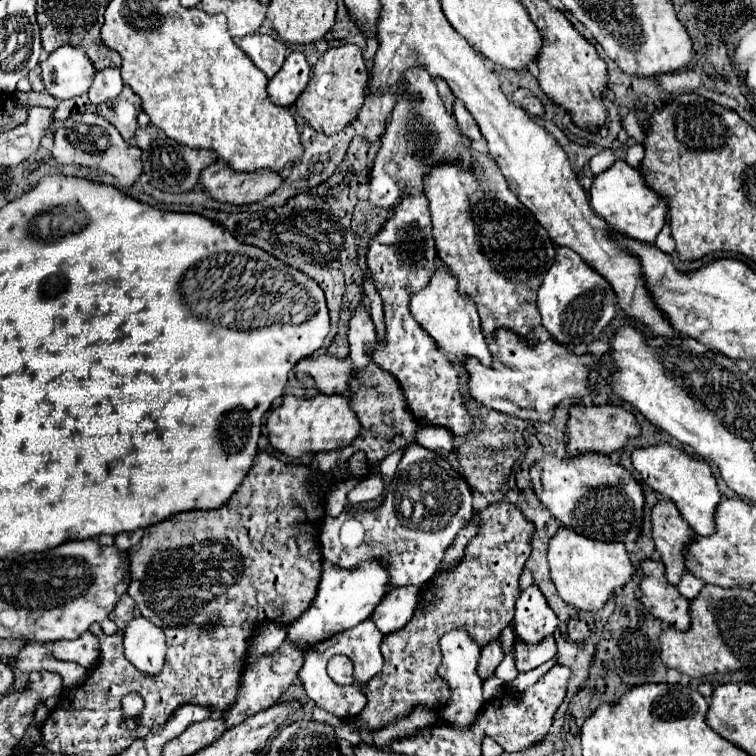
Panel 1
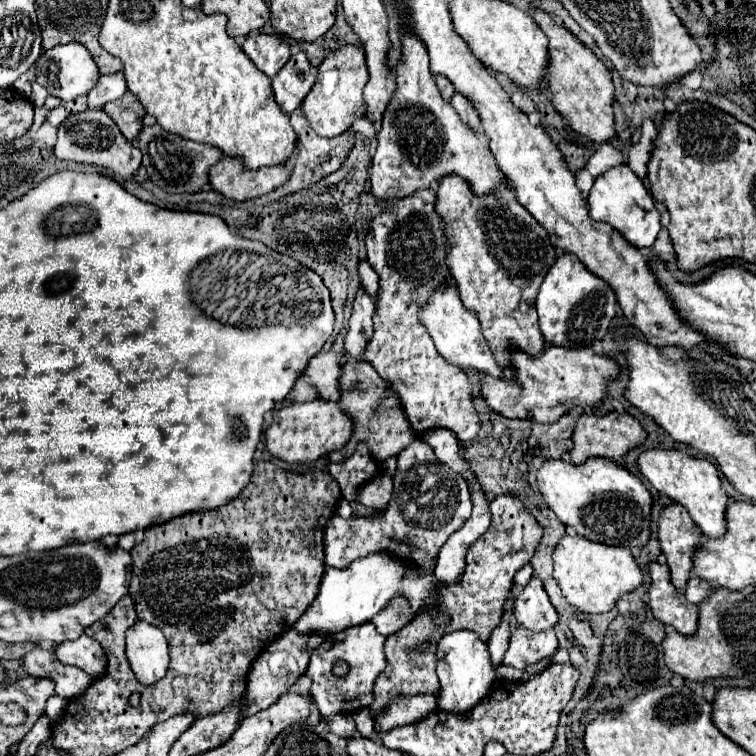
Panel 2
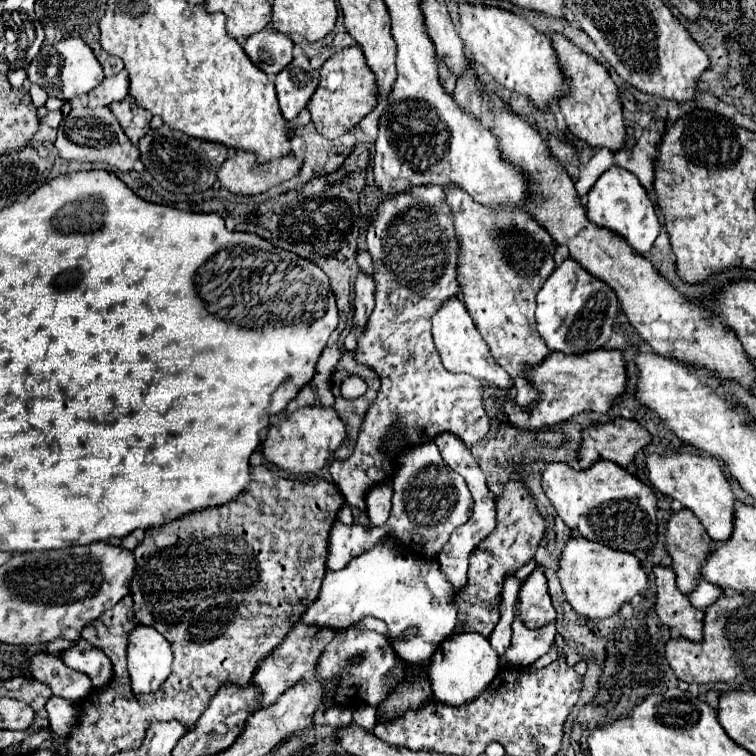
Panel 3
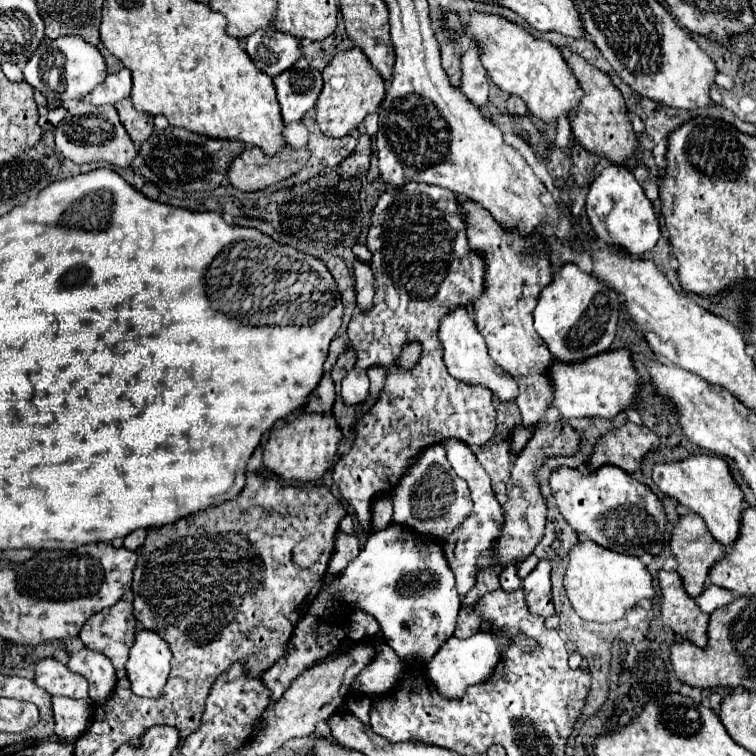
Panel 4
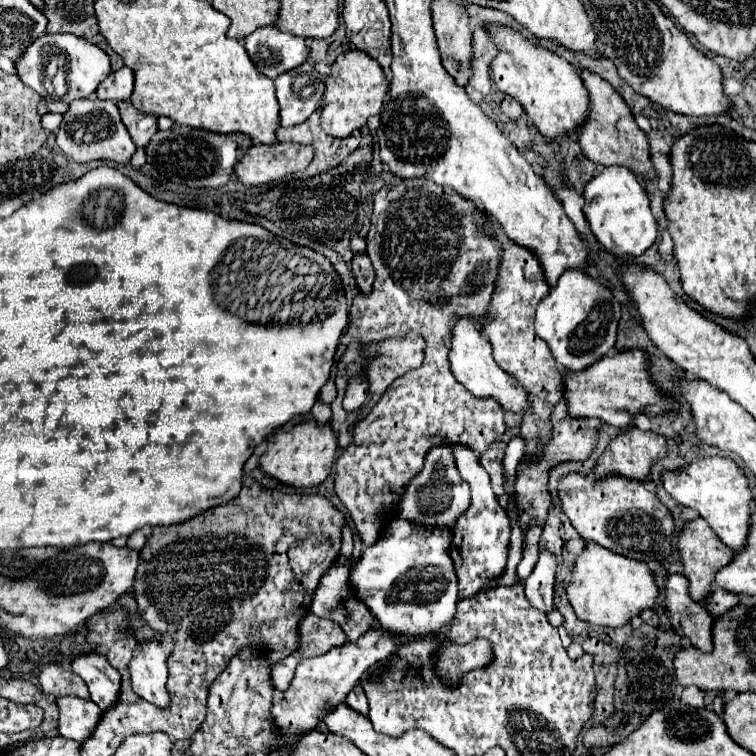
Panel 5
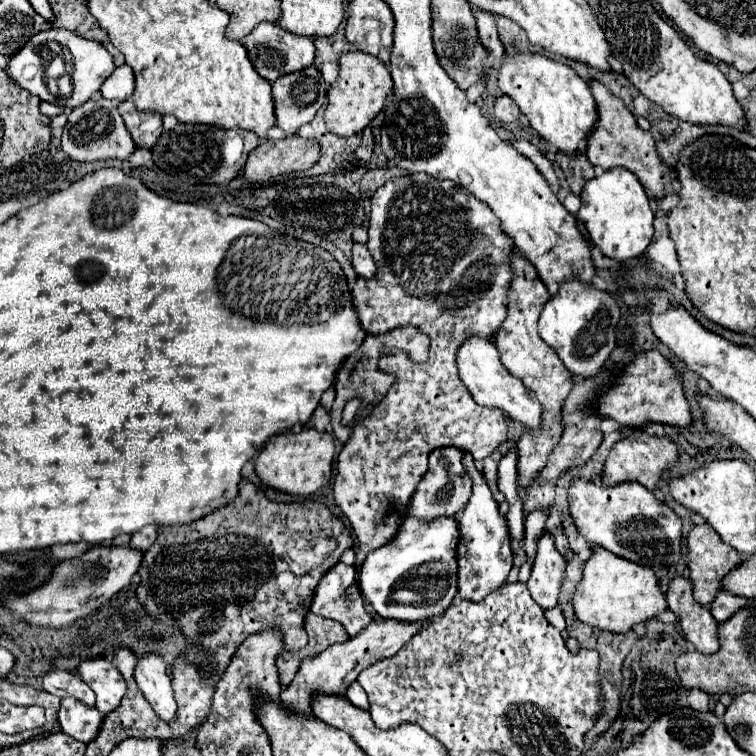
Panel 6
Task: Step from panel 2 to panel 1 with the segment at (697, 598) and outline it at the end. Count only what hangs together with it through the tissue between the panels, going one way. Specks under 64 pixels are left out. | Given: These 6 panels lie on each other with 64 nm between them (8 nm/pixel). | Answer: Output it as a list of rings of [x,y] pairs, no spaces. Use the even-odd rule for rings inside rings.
[[[686,572],[684,574],[684,580],[678,584],[678,592],[684,598],[688,598],[688,600],[694,600],[700,594],[702,588],[704,588],[704,582],[700,578],[696,578],[694,574],[690,574],[690,572]]]

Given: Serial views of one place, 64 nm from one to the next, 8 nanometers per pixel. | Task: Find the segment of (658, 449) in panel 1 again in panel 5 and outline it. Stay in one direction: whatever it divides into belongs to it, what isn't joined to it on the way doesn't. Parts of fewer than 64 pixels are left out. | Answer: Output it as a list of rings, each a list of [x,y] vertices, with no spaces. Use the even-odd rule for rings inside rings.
[[[700,458],[680,472],[664,472],[662,486],[686,508],[694,508],[710,524],[716,536],[732,550],[742,550],[748,544],[748,526],[752,514],[752,488],[744,470],[730,458]]]

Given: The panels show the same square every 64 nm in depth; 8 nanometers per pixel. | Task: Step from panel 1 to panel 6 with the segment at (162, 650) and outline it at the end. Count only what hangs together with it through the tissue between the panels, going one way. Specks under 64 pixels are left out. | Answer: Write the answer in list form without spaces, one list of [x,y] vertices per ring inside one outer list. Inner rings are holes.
[[[150,654],[140,658],[134,670],[134,678],[144,692],[146,700],[152,704],[154,712],[170,722],[176,718],[176,700],[170,678],[166,674],[166,666],[158,654]]]

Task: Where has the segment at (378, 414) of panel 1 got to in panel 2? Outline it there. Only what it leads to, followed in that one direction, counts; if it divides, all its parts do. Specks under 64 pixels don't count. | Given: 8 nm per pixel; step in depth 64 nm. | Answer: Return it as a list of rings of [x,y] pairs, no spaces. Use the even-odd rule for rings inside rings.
[[[348,354],[346,362],[342,364],[340,388],[342,388],[342,394],[340,394],[340,402],[338,404],[340,404],[340,408],[344,408],[348,412],[348,416],[352,416],[350,420],[354,422],[354,432],[352,432],[350,442],[340,452],[330,454],[332,460],[344,460],[344,458],[348,458],[354,452],[354,448],[356,448],[356,444],[360,440],[368,440],[370,452],[380,462],[384,462],[390,456],[398,456],[414,440],[414,432],[408,426],[408,420],[406,420],[404,410],[400,408],[398,400],[394,396],[390,396],[384,402],[380,402],[380,398],[384,398],[384,394],[386,394],[388,384],[384,384],[378,378],[378,372],[372,366],[368,366],[368,362],[354,360]]]

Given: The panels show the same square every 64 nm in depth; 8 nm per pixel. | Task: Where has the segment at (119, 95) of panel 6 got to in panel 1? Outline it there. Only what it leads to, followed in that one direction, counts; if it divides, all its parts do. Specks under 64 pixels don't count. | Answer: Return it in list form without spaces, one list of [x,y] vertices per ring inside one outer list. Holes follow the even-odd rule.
[[[118,68],[100,70],[96,74],[96,80],[94,80],[92,88],[88,90],[88,98],[96,106],[96,104],[102,104],[102,102],[106,102],[110,98],[116,98],[122,92],[122,88],[124,88],[124,84],[122,84]]]

